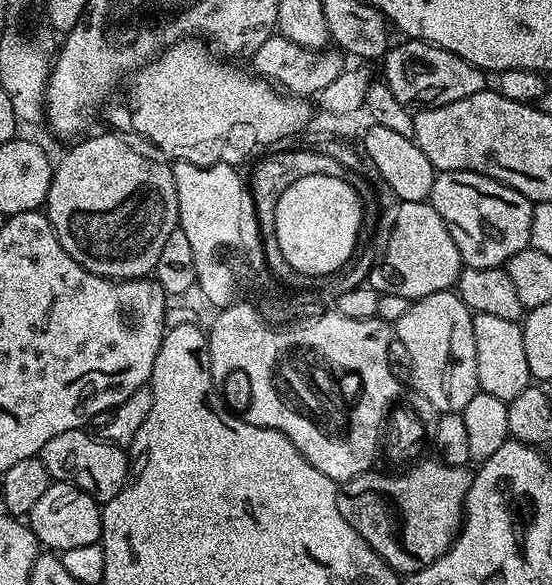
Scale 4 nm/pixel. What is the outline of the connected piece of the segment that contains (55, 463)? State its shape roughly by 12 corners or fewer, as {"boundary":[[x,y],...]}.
{"boundary":[[89,430],[44,445],[51,480],[99,504],[130,477],[123,448]]}

